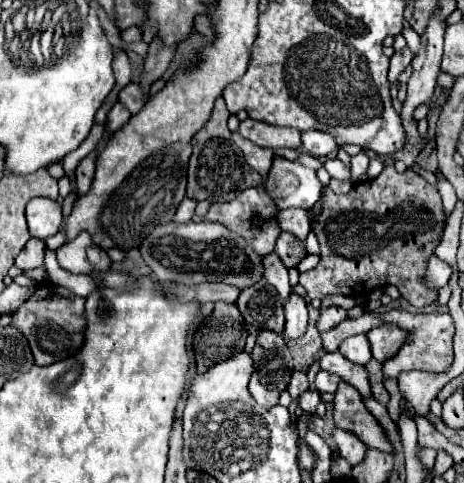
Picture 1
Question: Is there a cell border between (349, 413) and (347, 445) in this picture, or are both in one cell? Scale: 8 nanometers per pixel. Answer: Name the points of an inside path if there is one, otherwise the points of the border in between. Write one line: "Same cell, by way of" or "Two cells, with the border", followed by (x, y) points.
Two cells, with the border (336, 427), (354, 433), (367, 447)

